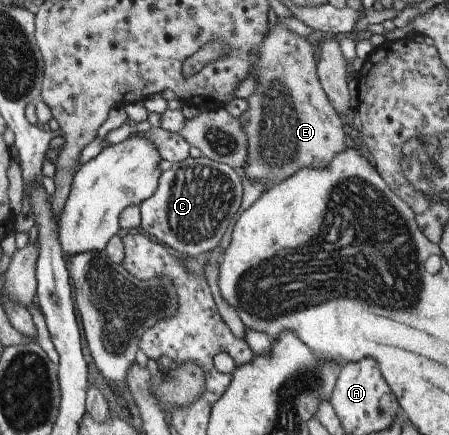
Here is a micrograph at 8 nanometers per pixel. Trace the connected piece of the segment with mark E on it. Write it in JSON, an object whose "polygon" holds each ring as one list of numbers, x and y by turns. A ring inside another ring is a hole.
{"polygon":[[277,21,266,32,258,52,258,60,250,70,250,73,256,76,256,92,247,99,248,110,239,116,239,120,242,130,248,136,248,160,244,172,251,180,262,180,270,188,302,168,326,168,332,158,338,152,344,152,347,147,340,115,332,108,330,98,320,84,315,42,290,32,286,24]]}

